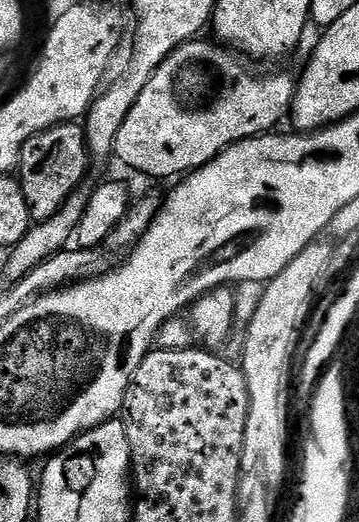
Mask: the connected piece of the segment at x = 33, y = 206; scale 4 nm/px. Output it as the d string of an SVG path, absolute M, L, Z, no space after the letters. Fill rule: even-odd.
M61 124L52 126L34 135L20 153L18 177L26 204L30 208L33 223L45 222L54 216L66 204L66 200L85 185L84 177L88 174L88 142L84 139L84 128L80 124Z

